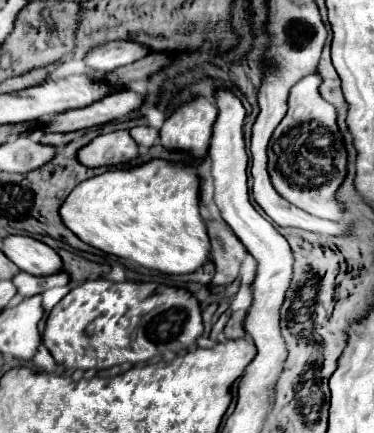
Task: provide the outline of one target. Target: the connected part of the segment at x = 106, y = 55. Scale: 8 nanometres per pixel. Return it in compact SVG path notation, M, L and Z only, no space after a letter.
M116 40L116 42L106 42L86 54L86 64L88 70L106 74L112 72L114 68L128 66L144 56L148 56L152 48L142 42L132 42L132 40Z

